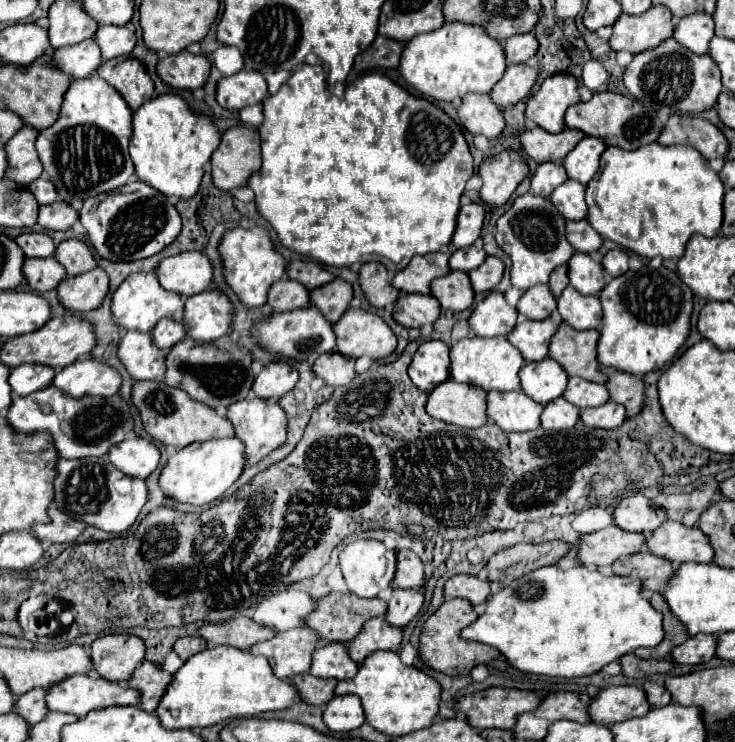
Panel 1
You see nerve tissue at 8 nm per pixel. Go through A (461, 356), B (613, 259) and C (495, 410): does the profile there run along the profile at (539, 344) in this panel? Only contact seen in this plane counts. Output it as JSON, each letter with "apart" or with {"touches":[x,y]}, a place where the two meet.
{"A":{"touches":[516,349]},"B":"apart","C":"apart"}

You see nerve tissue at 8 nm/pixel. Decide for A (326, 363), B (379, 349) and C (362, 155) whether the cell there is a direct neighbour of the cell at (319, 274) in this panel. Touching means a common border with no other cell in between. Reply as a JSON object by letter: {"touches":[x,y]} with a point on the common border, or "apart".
{"A":"apart","B":"apart","C":{"touches":[314,260]}}

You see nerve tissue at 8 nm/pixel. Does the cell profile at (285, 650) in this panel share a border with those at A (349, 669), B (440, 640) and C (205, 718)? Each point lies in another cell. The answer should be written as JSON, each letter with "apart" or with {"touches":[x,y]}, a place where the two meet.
{"A":{"touches":[311,657]},"B":"apart","C":{"touches":[269,665]}}

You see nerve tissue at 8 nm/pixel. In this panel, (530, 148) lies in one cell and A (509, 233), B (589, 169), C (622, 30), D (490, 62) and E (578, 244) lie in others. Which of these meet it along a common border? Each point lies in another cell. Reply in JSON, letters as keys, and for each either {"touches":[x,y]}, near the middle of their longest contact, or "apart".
{"A":"apart","B":{"touches":[572,149]},"C":"apart","D":"apart","E":"apart"}

